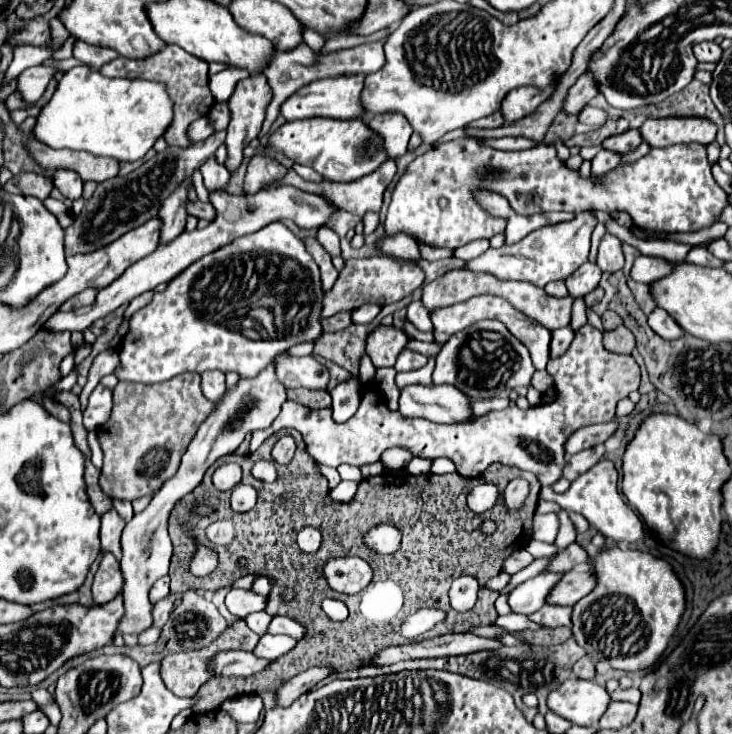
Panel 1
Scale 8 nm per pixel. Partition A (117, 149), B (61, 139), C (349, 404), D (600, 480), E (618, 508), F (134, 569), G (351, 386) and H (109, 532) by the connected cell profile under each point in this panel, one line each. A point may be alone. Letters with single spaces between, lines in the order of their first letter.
A B
C G
D E
F
H

